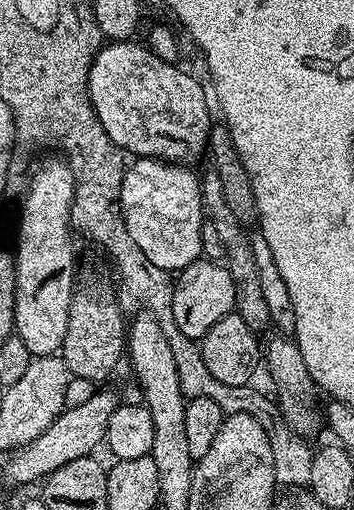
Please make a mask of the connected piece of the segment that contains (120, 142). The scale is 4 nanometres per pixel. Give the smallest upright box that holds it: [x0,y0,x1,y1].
[87,41,213,165]

